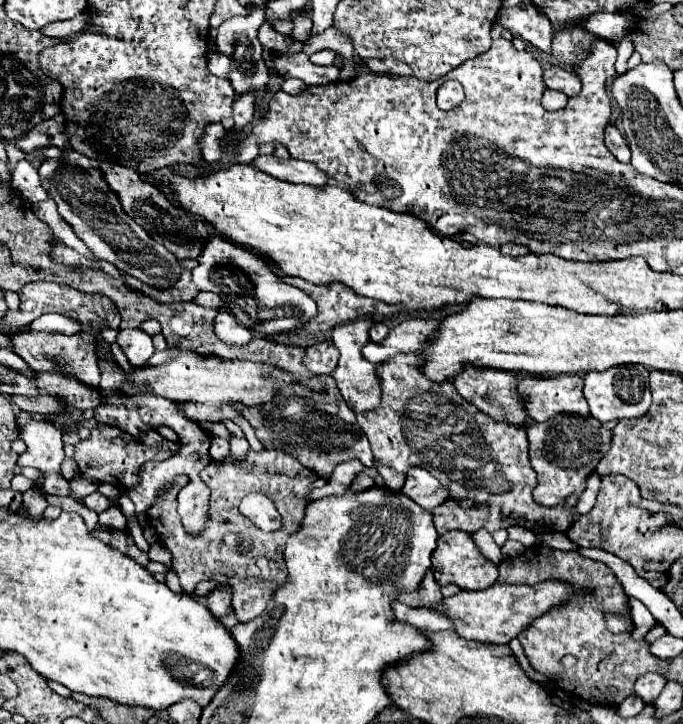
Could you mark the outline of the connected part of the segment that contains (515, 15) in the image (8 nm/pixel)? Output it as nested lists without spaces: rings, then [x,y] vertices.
[[[529,3],[525,9],[505,7],[499,11],[497,21],[505,29],[517,33],[523,41],[531,43],[533,47],[537,47],[545,53],[551,53],[551,41],[557,31],[555,31],[553,23],[547,19],[547,15],[533,3]]]

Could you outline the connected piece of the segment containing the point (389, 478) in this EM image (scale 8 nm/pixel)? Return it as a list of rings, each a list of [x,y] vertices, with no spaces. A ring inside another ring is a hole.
[[[373,463],[373,467],[379,471],[379,475],[385,479],[385,485],[391,489],[391,491],[395,491],[395,493],[399,493],[401,491],[401,487],[403,487],[403,473],[397,473],[395,469],[391,469],[391,467],[383,467],[381,463]]]

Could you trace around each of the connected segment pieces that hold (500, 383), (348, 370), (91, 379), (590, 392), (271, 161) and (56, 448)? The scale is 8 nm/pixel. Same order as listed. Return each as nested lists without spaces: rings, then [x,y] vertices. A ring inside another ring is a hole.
[[[465,365],[455,377],[453,377],[453,385],[459,391],[459,395],[463,399],[467,399],[471,405],[475,405],[477,409],[481,409],[483,413],[491,415],[491,419],[495,421],[509,421],[517,427],[525,427],[527,423],[527,409],[525,409],[525,401],[515,401],[517,399],[517,381],[513,375],[505,373],[505,371],[495,371],[495,369],[477,369],[473,365]]]
[[[357,319],[355,323],[345,323],[345,325],[339,325],[331,331],[333,345],[341,353],[337,369],[333,371],[333,377],[339,385],[343,399],[347,401],[347,405],[351,405],[351,409],[355,413],[365,413],[365,411],[375,409],[375,405],[379,405],[379,399],[381,399],[381,385],[375,375],[375,365],[369,363],[361,353],[361,349],[369,343],[369,329],[371,327],[373,327],[373,319]]]
[[[19,329],[11,335],[15,353],[33,369],[33,371],[57,371],[67,377],[75,377],[79,383],[99,389],[99,369],[97,369],[97,349],[93,333],[77,333],[77,335],[59,335],[59,333],[35,333],[29,329]]]
[[[627,365],[607,369],[603,373],[589,371],[583,377],[583,395],[589,403],[591,415],[605,423],[611,419],[635,419],[641,417],[651,405],[651,391],[649,391],[649,371],[643,365]]]
[[[259,155],[253,161],[253,167],[269,173],[271,177],[277,177],[281,181],[289,181],[289,183],[305,183],[317,189],[323,189],[329,183],[329,177],[319,171],[313,163],[307,161],[295,161],[295,159],[277,159],[275,155]]]
[[[33,419],[21,429],[19,437],[27,443],[27,451],[19,455],[17,465],[39,469],[45,475],[45,479],[51,479],[45,481],[47,493],[69,497],[71,495],[69,481],[61,477],[61,463],[65,459],[65,453],[57,425],[51,419],[43,421]]]

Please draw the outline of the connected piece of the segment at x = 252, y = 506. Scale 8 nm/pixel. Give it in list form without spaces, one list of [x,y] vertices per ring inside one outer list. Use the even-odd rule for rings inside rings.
[[[251,493],[243,497],[239,511],[249,517],[261,531],[275,531],[281,527],[281,515],[277,513],[273,501],[266,495]]]

